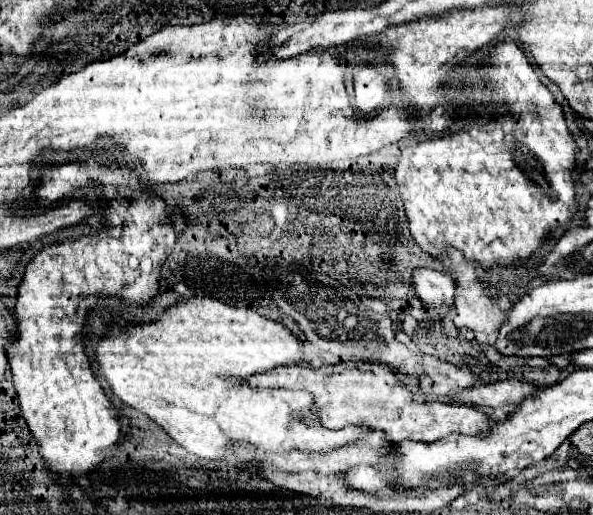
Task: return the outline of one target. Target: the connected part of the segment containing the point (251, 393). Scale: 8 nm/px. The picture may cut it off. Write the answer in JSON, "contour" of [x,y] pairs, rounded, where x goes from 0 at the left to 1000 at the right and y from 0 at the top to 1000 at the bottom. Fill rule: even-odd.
{"contour":[[[315,581],[315,584],[298,584],[292,596],[278,600],[275,616],[261,627],[251,627],[251,631],[234,631],[228,635],[224,643],[214,643],[214,647],[204,647],[204,643],[187,643],[184,654],[170,658],[164,666],[164,701],[167,701],[167,717],[177,732],[177,740],[184,744],[184,751],[191,755],[191,763],[214,786],[241,798],[248,810],[255,810],[261,821],[268,821],[282,845],[288,845],[305,868],[312,868],[319,880],[339,887],[339,891],[352,891],[352,895],[373,895],[376,883],[379,883],[379,868],[383,864],[393,864],[393,860],[423,860],[430,868],[440,868],[444,876],[450,880],[487,880],[491,872],[504,872],[504,876],[514,876],[514,880],[524,880],[524,883],[548,883],[575,864],[582,864],[585,856],[602,856],[609,852],[612,845],[626,841],[629,833],[622,829],[612,829],[612,825],[585,825],[572,837],[558,837],[558,833],[548,833],[541,821],[538,821],[538,810],[535,810],[535,798],[531,798],[531,783],[528,783],[528,767],[518,763],[518,759],[481,759],[481,755],[457,755],[457,759],[430,759],[423,755],[420,748],[413,748],[413,736],[430,728],[430,724],[444,724],[444,720],[454,720],[454,717],[464,717],[464,713],[477,713],[477,709],[497,709],[511,697],[511,678],[508,678],[508,662],[497,647],[491,647],[484,635],[477,635],[470,623],[464,619],[454,619],[454,616],[444,616],[437,612],[433,604],[425,602],[420,594],[413,596],[390,596],[390,592],[379,592],[366,581]]]}

